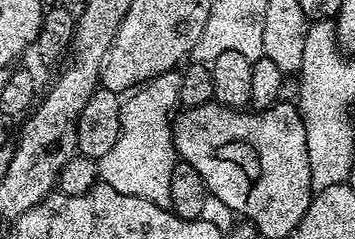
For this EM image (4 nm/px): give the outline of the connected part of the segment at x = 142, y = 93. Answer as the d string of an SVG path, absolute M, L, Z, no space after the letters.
M178 72L162 73L160 77L154 77L147 84L138 86L122 102L121 135L117 139L117 143L113 143L113 148L104 157L98 158L97 161L99 181L102 184L113 187L113 191L121 191L121 195L137 195L137 199L149 199L153 203L157 203L157 207L170 209L169 179L173 179L173 167L177 163L177 154L172 137L172 122L173 114L179 105L180 87L181 76Z

